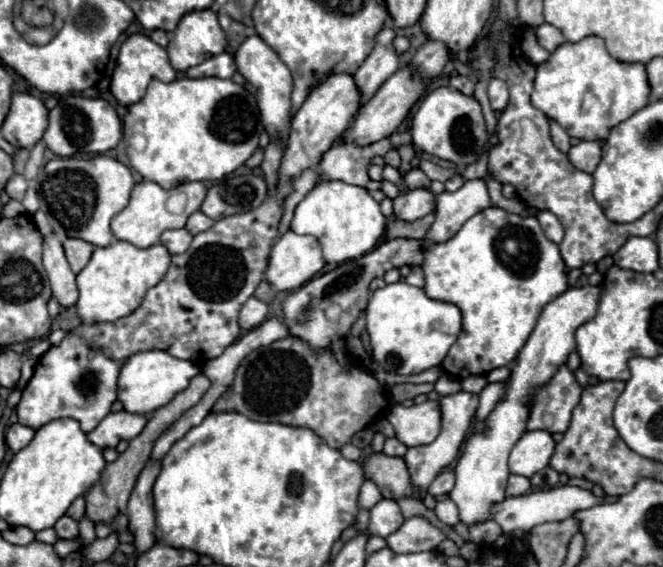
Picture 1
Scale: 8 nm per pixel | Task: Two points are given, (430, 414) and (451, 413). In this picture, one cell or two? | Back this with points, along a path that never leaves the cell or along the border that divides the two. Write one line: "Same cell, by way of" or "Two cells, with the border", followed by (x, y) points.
Two cells, with the border (408, 447), (416, 447), (424, 444), (430, 444), (430, 442), (433, 442), (438, 437), (438, 434), (441, 430), (441, 412), (439, 401)

